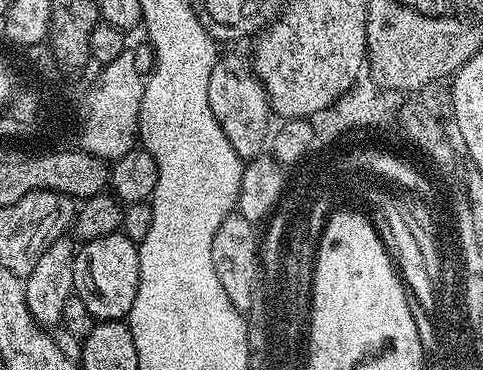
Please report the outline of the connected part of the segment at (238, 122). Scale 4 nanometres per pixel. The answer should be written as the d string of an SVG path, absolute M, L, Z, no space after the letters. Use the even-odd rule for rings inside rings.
M225 55L215 59L210 67L206 90L208 105L220 129L224 129L224 137L228 137L232 149L236 149L243 161L249 161L263 154L267 146L266 130L270 127L270 119L272 120L270 101L266 98L262 82L254 74L251 60L242 55Z

